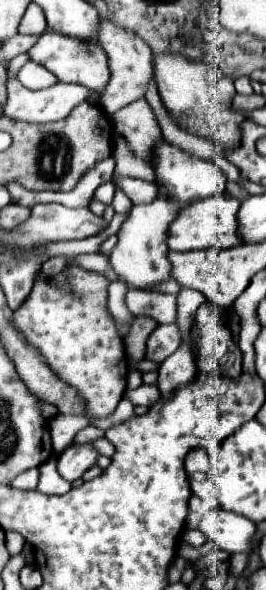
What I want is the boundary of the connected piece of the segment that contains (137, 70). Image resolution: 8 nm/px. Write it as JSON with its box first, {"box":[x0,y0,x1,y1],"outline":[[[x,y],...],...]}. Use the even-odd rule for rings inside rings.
{"box":[98,19,154,115],"outline":[[[100,19],[98,43],[100,43],[100,45],[104,47],[104,51],[108,53],[108,63],[110,63],[110,73],[112,73],[108,87],[106,87],[104,93],[100,95],[100,105],[102,105],[102,109],[104,109],[108,115],[112,115],[112,113],[116,113],[118,109],[130,105],[132,101],[144,97],[148,81],[154,79],[154,73],[152,73],[154,61],[152,61],[152,51],[150,51],[150,47],[148,47],[134,31],[128,31],[128,29],[124,29],[124,27],[118,27],[118,25],[114,25],[114,23],[108,21],[108,19]]]}

